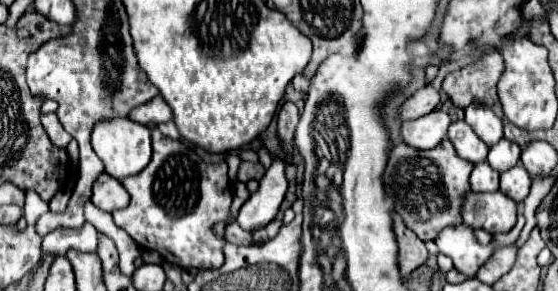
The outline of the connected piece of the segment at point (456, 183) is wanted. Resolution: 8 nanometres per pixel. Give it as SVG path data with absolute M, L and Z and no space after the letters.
M449 139L429 151L397 143L389 151L389 159L383 171L383 187L385 195L393 201L395 211L405 219L405 225L415 231L419 239L431 241L443 227L463 223L461 207L469 191L471 171L473 165L455 153Z

